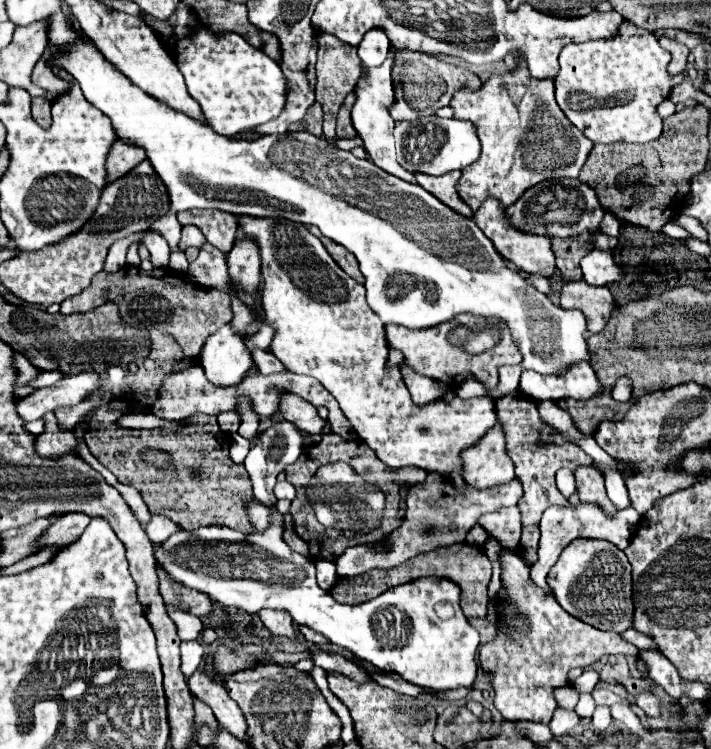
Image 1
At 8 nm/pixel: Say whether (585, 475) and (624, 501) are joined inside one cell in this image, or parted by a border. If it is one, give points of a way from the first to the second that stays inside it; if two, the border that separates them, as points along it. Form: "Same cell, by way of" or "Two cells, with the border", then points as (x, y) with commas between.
Two cells, with the border (604, 474), (605, 489), (608, 498), (612, 501), (612, 504), (617, 509)

